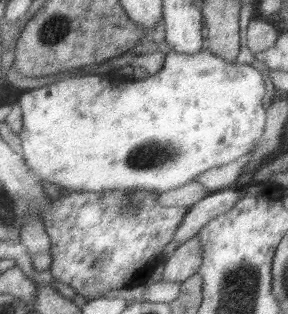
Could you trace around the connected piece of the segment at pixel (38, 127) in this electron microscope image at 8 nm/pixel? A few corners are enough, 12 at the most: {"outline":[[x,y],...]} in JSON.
{"outline":[[171,49],[160,74],[24,93],[32,174],[182,188],[263,140],[260,70]]}

